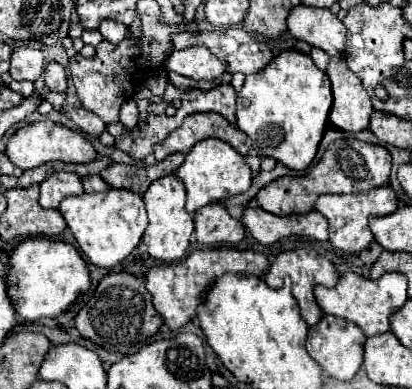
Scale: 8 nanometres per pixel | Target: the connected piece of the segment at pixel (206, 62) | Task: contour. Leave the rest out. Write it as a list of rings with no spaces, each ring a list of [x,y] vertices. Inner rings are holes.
[[[191,46],[185,50],[173,50],[165,60],[164,68],[177,72],[191,80],[215,80],[227,72],[225,62],[221,62],[209,48]]]

